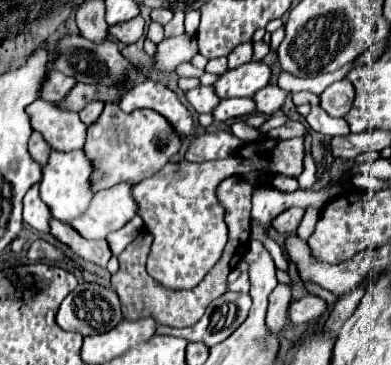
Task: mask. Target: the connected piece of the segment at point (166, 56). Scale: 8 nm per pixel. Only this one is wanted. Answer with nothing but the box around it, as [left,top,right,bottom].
[154,35,198,71]

